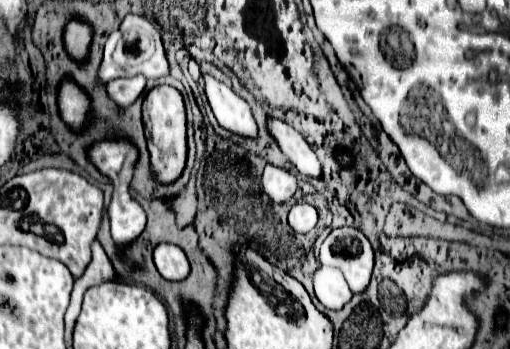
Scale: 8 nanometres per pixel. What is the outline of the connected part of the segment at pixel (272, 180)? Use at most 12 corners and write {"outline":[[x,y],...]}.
{"outline":[[267,164],[263,192],[273,202],[287,202],[297,190],[297,178]]}

